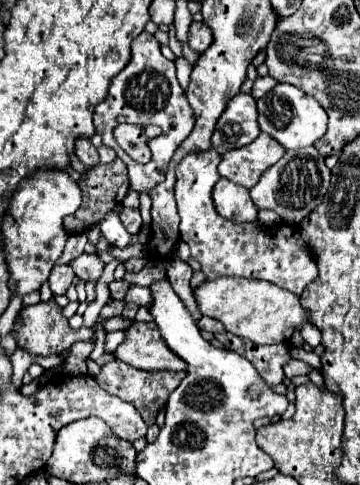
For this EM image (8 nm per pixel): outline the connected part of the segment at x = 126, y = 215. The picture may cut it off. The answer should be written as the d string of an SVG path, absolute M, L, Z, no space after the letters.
M122 208L122 210L120 210L120 220L124 222L124 228L126 228L130 234L138 234L138 230L140 230L140 226L142 226L140 210Z

